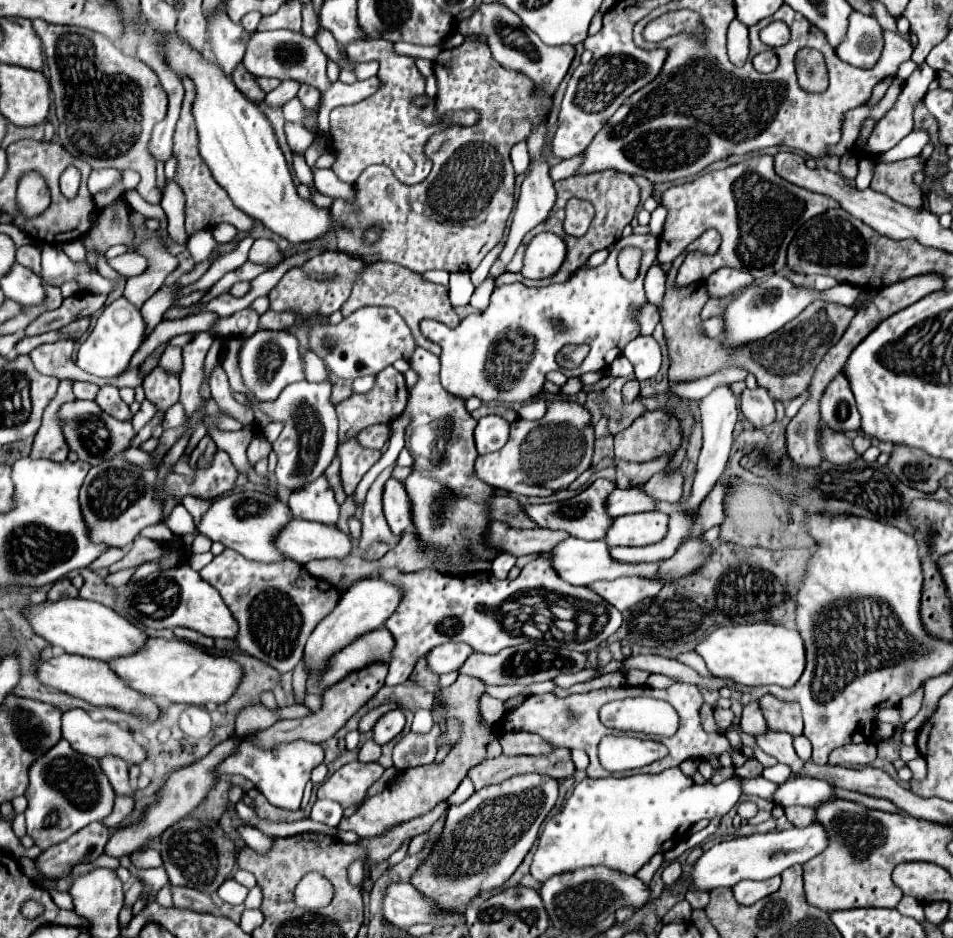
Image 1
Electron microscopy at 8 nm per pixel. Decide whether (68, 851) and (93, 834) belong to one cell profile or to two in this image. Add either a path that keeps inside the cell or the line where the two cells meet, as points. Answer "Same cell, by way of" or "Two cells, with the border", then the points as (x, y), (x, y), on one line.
Same cell, by way of (76, 849)

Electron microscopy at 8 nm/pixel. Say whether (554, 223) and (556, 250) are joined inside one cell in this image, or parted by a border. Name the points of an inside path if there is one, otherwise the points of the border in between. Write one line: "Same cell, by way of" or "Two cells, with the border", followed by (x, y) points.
Two cells, with the border (528, 278), (542, 280), (554, 276), (565, 263), (567, 257), (566, 242), (552, 232), (537, 234), (526, 245), (522, 270)

